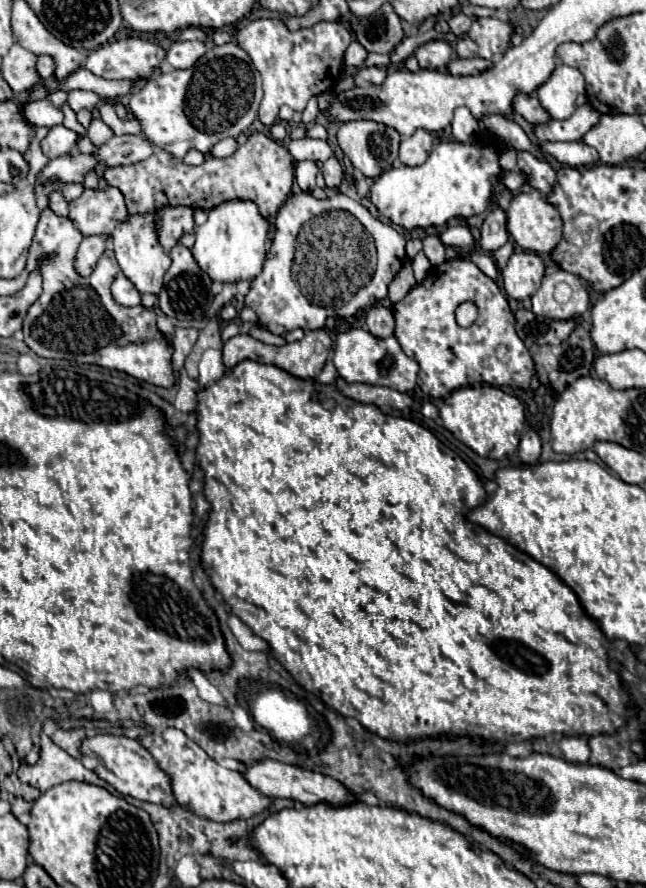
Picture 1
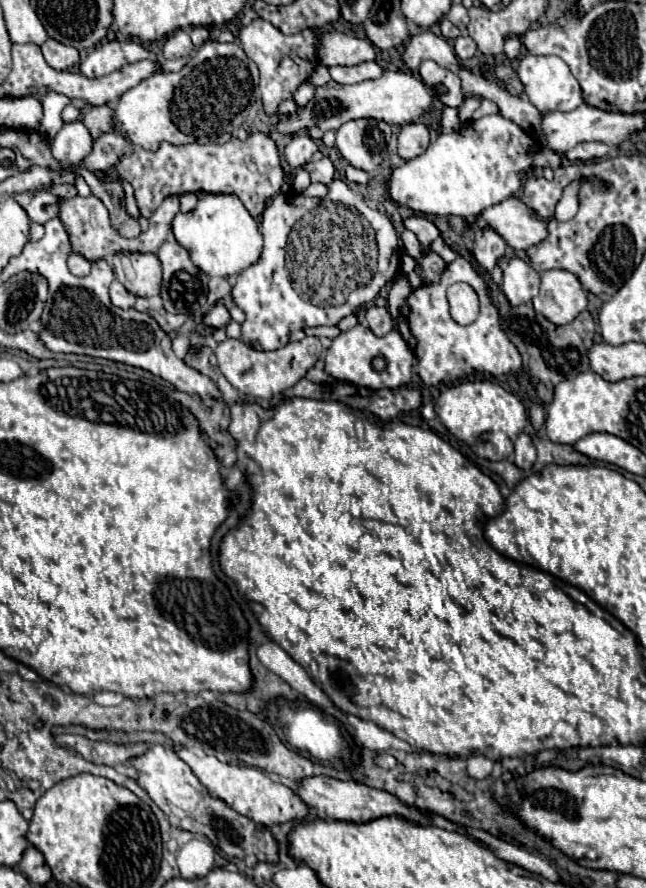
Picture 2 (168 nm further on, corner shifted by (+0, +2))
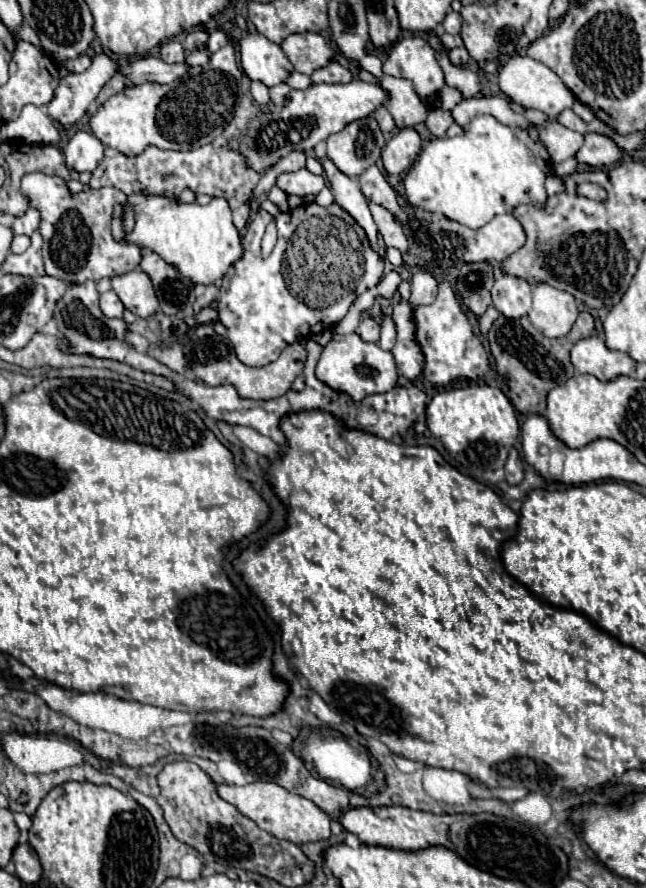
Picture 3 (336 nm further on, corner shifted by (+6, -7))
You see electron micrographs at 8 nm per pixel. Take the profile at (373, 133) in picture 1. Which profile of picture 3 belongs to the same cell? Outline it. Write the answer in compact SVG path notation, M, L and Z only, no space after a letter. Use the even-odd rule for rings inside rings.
M367 116L347 124L337 134L331 134L327 138L327 156L343 174L359 178L379 160L383 146L385 138L377 126L377 120Z

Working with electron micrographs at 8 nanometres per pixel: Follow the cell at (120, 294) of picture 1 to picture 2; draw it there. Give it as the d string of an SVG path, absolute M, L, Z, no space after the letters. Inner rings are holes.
M117 279L109 287L109 295L111 295L111 303L115 307L119 307L119 309L129 309L129 307L135 305L135 295L129 293L125 289L125 285L121 281L117 281Z

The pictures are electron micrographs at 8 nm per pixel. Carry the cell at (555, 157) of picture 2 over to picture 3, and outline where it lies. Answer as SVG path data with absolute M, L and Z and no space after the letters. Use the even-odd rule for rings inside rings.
M569 158L569 160L561 162L561 164L555 164L555 174L561 176L561 178L565 178L565 176L573 174L577 170L577 166L579 166L579 162L575 158Z

